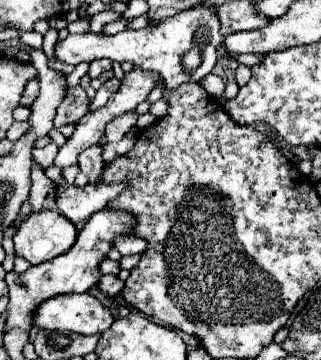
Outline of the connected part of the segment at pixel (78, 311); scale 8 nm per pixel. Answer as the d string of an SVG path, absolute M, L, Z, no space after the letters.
M68 294L50 298L36 310L36 328L68 330L78 334L102 334L114 322L112 312L92 294Z

